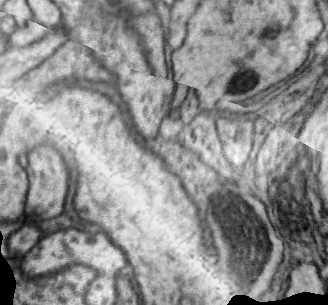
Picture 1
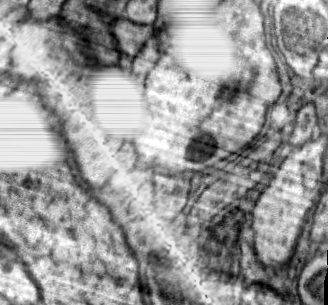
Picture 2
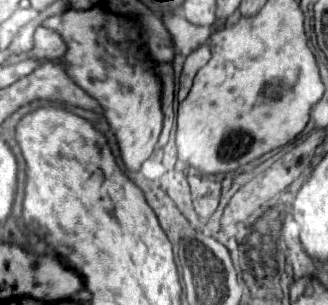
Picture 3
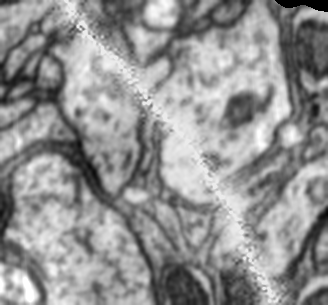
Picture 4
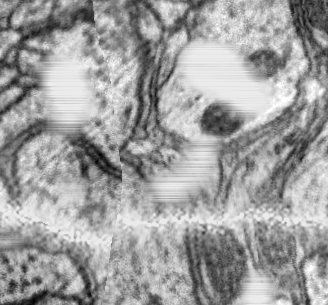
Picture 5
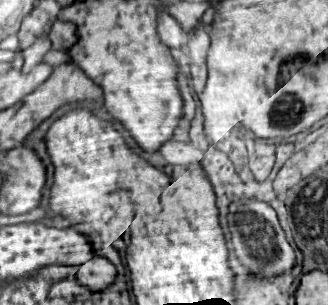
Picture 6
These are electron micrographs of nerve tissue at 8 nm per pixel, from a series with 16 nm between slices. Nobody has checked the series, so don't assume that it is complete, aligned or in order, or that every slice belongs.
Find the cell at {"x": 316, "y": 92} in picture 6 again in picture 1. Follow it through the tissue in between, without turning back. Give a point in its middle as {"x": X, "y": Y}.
{"x": 249, "y": 39}

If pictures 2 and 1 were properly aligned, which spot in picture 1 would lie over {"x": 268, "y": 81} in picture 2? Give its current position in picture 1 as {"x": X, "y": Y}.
{"x": 309, "y": 18}

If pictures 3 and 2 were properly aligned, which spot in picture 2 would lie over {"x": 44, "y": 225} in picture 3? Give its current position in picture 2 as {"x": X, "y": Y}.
{"x": 12, "y": 239}

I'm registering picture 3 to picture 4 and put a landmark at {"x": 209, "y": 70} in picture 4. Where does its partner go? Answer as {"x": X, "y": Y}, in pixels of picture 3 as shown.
{"x": 240, "y": 57}

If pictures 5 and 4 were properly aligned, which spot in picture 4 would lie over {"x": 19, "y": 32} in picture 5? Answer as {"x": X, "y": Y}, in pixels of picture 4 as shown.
{"x": 46, "y": 36}

